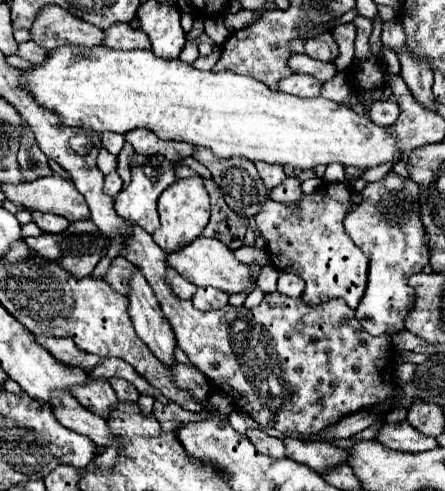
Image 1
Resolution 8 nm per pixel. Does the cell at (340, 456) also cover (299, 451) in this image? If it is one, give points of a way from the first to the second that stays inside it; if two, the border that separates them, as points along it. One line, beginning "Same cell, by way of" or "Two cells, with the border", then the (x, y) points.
Same cell, by way of (329, 462)

